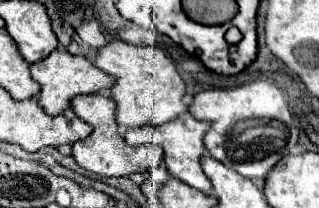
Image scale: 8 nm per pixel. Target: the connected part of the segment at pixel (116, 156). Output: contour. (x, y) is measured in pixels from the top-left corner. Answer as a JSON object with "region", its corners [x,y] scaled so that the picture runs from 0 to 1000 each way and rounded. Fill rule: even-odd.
{"region":[[[317,447],[254,457],[254,466],[229,476],[223,524],[266,591],[279,591],[292,611],[292,639],[273,668],[241,678],[229,697],[229,755],[235,755],[241,793],[273,813],[279,832],[298,832],[298,841],[317,841],[317,851],[398,851],[398,841],[417,841],[417,832],[467,822],[511,774],[511,716],[505,707],[404,707],[392,688],[392,659],[373,639],[373,601],[367,601],[367,572],[361,572],[367,505],[348,466],[329,466]]]}

